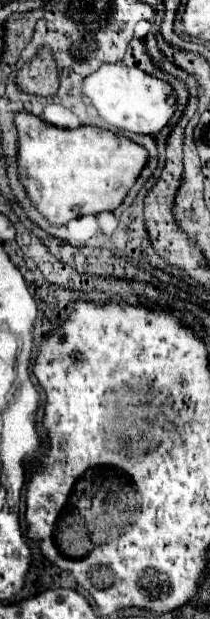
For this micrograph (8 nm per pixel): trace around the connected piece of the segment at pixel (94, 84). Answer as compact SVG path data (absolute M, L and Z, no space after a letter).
M123 63L101 65L95 73L91 73L83 81L83 93L89 97L93 107L99 111L99 117L109 127L129 131L129 133L155 135L169 123L175 111L169 105L173 87L167 81L147 75L139 67L127 67Z

